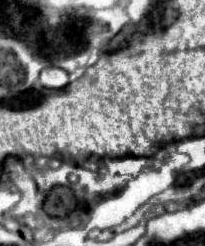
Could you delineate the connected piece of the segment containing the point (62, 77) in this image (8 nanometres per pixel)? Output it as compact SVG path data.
M46 67L42 73L40 73L40 85L42 87L48 87L48 89L62 89L70 83L68 79L68 73L60 67Z

